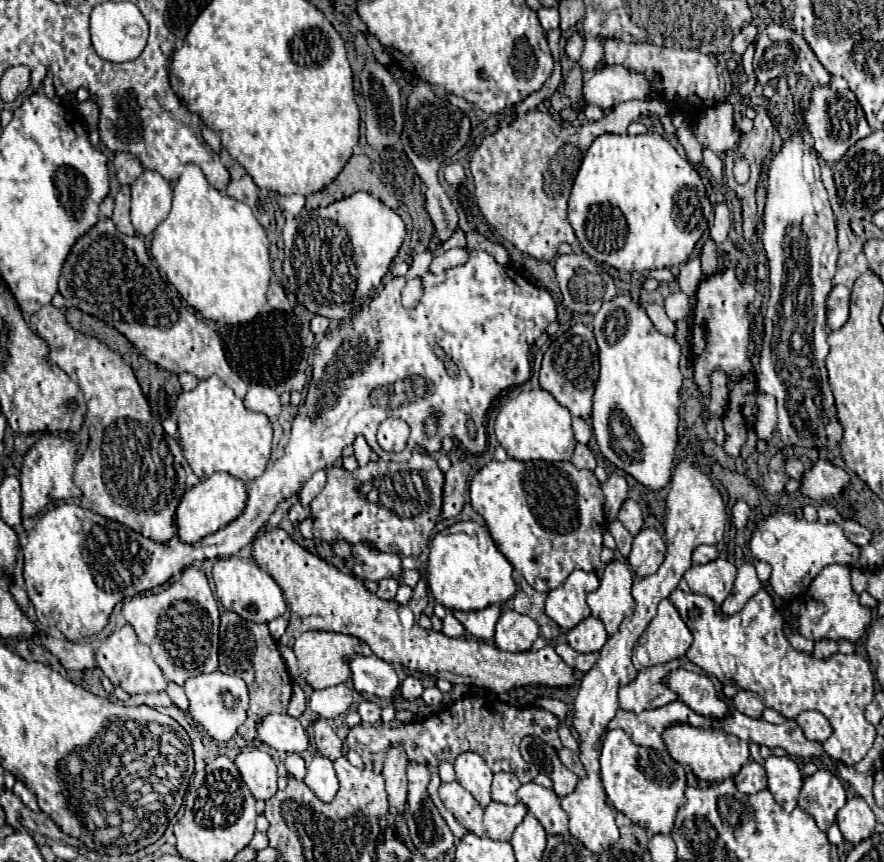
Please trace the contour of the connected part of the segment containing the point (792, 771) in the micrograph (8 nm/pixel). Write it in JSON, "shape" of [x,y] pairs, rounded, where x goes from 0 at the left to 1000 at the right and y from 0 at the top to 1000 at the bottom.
{"shape":[[[872,876],[870,881],[865,881],[863,890],[868,894],[870,918],[874,920],[877,929],[890,943],[895,943],[902,936],[902,925],[904,925],[906,906],[908,906],[904,890],[890,876],[886,876],[886,878]]]}

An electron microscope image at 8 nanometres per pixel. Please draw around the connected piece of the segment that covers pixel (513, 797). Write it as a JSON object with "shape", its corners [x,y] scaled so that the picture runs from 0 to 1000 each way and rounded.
{"shape":[[[562,897],[558,901],[558,929],[569,932],[569,934],[583,934],[587,932],[585,927],[585,915],[589,913],[589,908],[585,906],[585,901],[580,897]]]}

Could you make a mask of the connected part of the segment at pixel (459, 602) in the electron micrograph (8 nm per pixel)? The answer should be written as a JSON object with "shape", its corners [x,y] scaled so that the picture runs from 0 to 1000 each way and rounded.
{"shape":[[[519,604],[503,616],[494,618],[488,628],[488,639],[485,639],[485,681],[490,686],[490,693],[494,700],[499,700],[506,706],[519,706],[519,709],[540,709],[549,706],[551,702],[564,702],[578,695],[585,688],[585,676],[580,672],[580,658],[578,653],[564,642],[560,635],[553,616],[549,609],[535,607],[535,604]]]}

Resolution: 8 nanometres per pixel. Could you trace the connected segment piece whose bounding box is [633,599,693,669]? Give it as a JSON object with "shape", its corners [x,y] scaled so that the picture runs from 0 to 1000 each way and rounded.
{"shape":[[[750,695],[745,700],[743,713],[725,737],[718,755],[716,755],[716,767],[723,776],[730,771],[723,765],[723,755],[732,760],[730,767],[732,771],[750,771],[752,767],[773,762],[777,753],[784,746],[784,737],[768,716],[766,706],[759,702],[759,697]]]}

